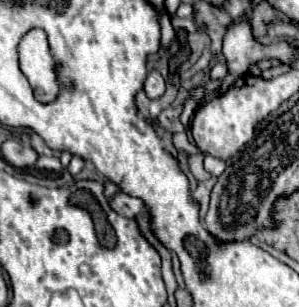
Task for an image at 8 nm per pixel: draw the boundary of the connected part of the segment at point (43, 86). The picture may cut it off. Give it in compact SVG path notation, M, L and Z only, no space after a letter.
M29 29L19 41L19 69L33 87L33 95L39 103L53 103L59 97L61 85L57 79L57 67L47 35L43 29Z

